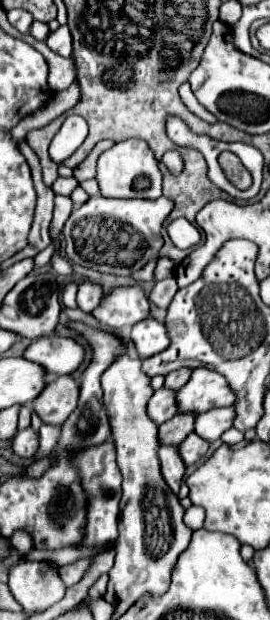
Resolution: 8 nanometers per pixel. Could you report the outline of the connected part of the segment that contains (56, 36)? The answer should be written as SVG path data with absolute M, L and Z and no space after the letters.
M59 26L55 32L47 36L47 46L59 54L59 56L71 56L73 54L73 38L67 26Z

